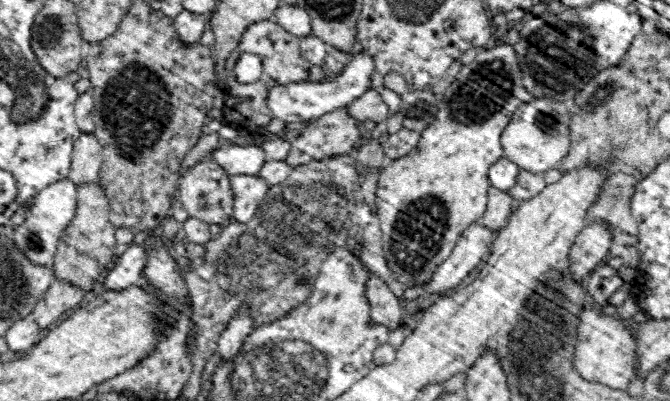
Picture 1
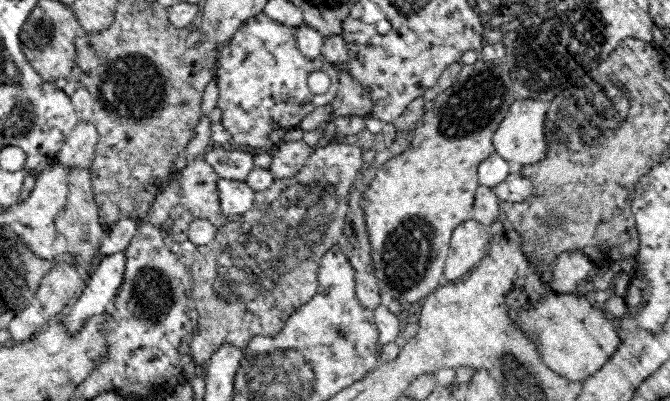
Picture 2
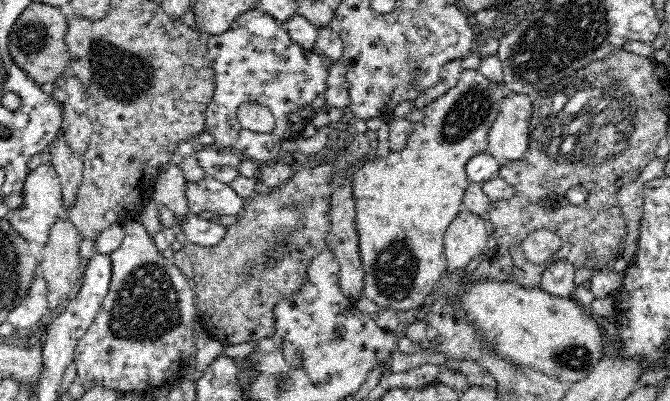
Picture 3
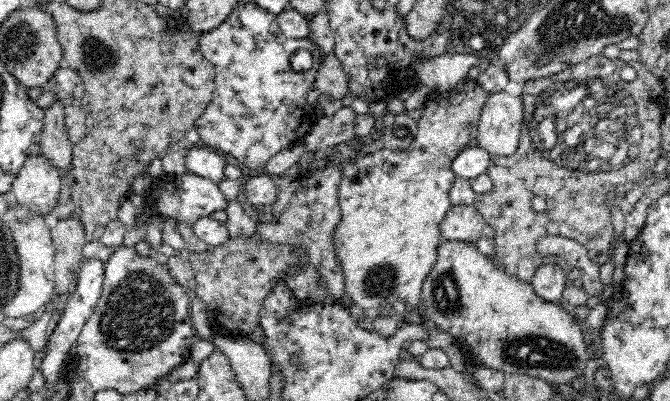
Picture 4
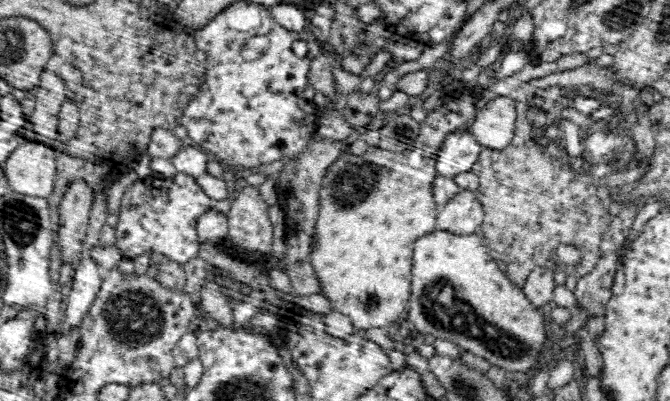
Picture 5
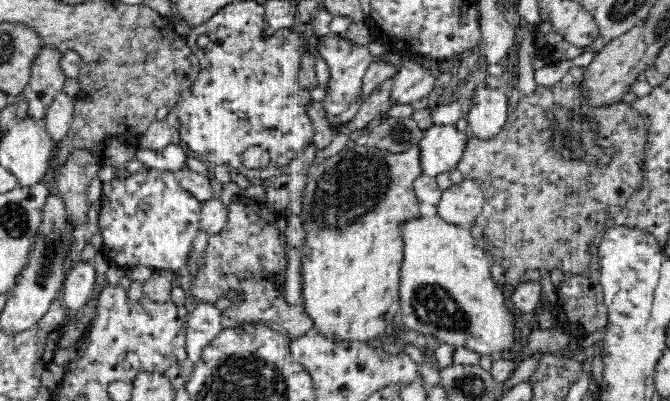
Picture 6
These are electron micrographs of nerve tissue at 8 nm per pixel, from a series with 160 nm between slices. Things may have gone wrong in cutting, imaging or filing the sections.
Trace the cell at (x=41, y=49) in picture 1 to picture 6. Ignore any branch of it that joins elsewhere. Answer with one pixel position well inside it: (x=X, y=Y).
(x=1, y=55)

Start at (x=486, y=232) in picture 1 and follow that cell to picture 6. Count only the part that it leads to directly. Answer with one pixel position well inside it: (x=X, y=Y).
(x=461, y=204)

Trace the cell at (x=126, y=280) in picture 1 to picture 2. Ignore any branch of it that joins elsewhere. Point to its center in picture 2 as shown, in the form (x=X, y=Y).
(x=107, y=276)

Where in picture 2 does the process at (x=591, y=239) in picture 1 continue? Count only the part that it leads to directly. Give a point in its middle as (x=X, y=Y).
(x=569, y=270)

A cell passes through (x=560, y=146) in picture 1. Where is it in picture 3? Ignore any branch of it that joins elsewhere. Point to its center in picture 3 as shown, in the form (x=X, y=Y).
(x=508, y=138)

